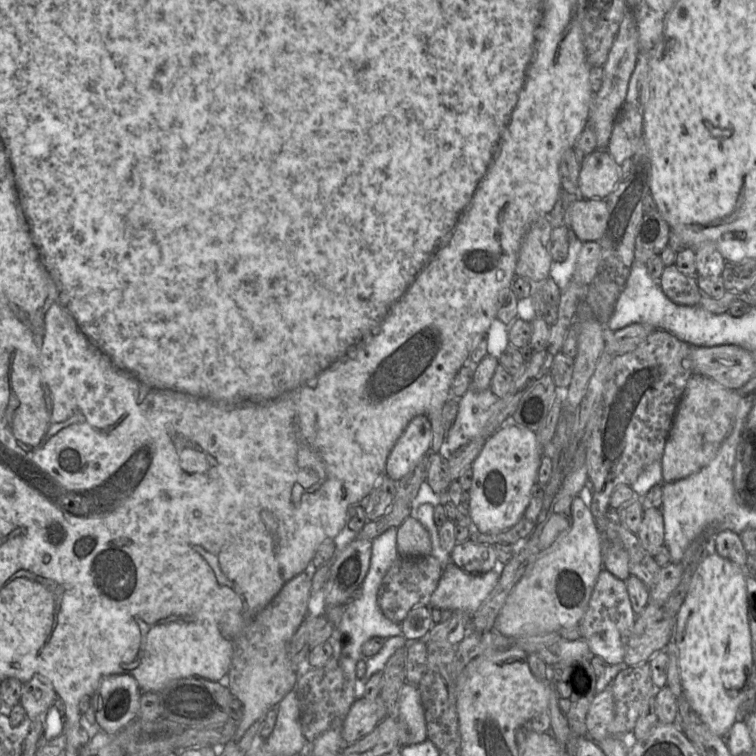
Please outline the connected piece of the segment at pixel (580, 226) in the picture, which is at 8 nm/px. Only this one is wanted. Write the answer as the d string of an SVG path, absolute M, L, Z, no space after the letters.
M585 199L583 204L569 208L569 229L582 241L598 241L605 232L608 206L605 199Z

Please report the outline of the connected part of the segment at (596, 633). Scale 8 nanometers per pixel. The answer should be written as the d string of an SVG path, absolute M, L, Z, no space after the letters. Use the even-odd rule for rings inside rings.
M602 568L593 588L588 608L578 626L593 655L601 656L608 664L618 664L624 662L627 643L634 628L636 616L625 581Z

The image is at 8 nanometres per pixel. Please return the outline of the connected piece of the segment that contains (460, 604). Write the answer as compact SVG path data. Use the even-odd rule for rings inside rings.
M449 562L442 572L429 605L452 611L462 610L473 615L496 586L504 563L481 574L470 574Z

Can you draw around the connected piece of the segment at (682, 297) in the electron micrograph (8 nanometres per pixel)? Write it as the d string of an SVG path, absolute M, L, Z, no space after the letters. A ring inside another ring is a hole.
M675 264L664 267L660 287L672 302L682 306L699 306L703 295L696 277L684 275Z

